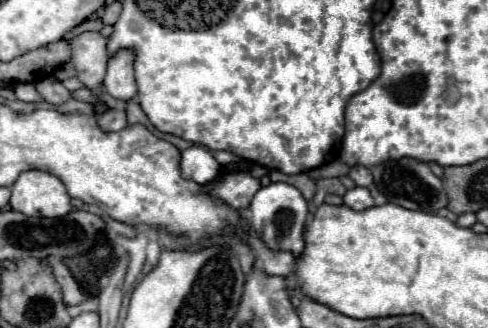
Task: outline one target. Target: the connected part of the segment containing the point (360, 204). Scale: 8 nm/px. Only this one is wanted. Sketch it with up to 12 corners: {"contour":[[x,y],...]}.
{"contour":[[356,186],[344,194],[354,210],[374,206],[368,188]]}

